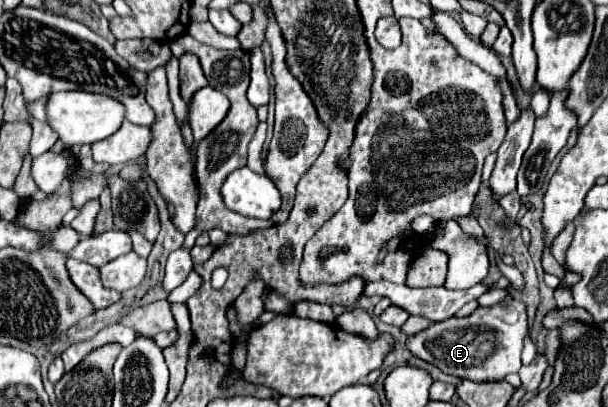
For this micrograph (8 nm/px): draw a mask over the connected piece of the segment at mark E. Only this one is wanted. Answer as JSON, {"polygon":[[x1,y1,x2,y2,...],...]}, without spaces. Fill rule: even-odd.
{"polygon":[[507,296,501,304,489,308,477,308,469,316,451,316,443,322,431,324,423,332,411,336,407,340,407,348,421,360,435,364,441,372,483,382,483,380,503,380,511,372,519,372,521,368,521,350,523,340,529,332,527,308,521,300],[487,330,495,330,495,346,493,352,485,358,485,342]]}

